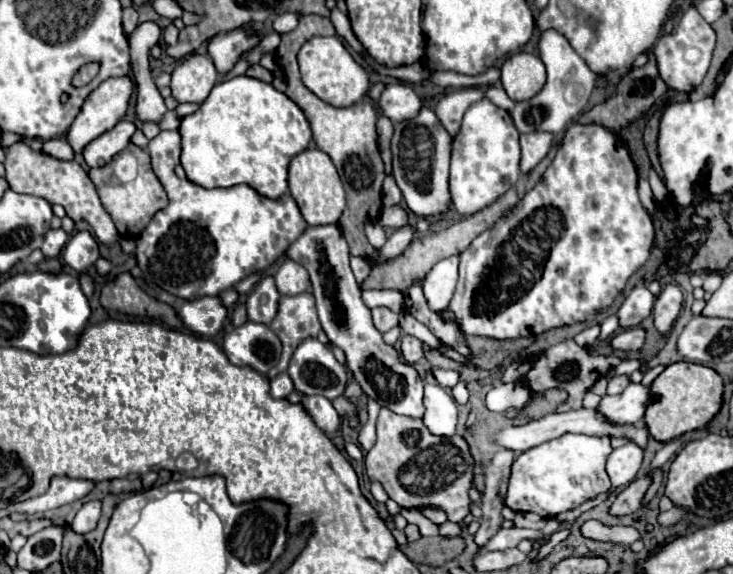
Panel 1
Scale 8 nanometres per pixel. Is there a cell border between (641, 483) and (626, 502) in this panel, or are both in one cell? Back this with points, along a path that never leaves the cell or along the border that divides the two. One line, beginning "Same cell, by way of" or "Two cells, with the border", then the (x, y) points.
Same cell, by way of (632, 494)

